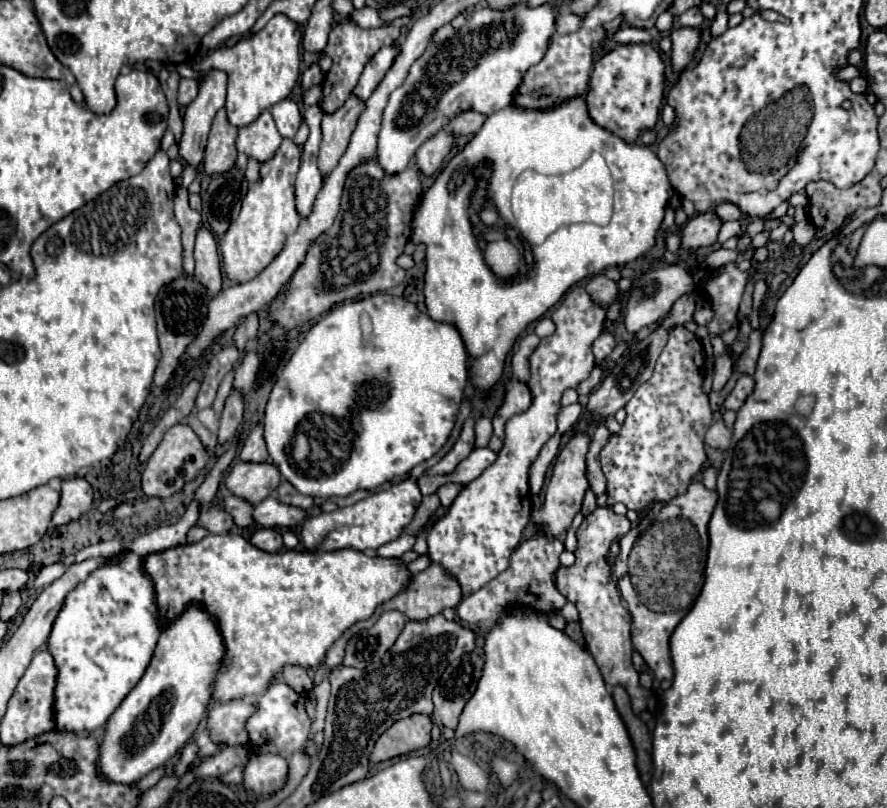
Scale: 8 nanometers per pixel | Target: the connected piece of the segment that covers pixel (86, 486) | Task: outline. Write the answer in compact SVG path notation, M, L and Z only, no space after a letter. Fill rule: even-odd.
M66 479L60 489L60 505L54 511L52 523L66 525L80 519L90 511L94 501L94 491L86 479Z

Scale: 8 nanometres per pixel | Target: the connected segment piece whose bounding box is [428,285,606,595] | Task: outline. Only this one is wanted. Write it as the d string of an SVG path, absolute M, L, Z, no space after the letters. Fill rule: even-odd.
M576 285L566 293L558 309L552 311L550 319L556 325L554 335L544 337L528 359L528 389L532 393L530 409L506 423L506 439L498 459L458 493L446 515L436 519L428 533L428 553L432 561L440 563L460 581L464 595L478 591L508 567L510 555L518 547L524 527L530 523L532 501L528 469L538 457L542 445L556 433L556 415L560 411L562 393L588 379L596 365L592 343L604 331L606 309L594 303L584 287Z

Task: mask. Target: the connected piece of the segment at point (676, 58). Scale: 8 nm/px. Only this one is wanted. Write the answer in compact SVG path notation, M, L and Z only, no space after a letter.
M678 27L672 29L672 67L682 71L694 57L700 43L700 29L696 27Z

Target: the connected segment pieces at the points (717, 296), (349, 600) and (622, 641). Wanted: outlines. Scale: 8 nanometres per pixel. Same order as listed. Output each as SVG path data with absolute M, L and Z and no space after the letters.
M728 263L722 273L712 275L710 281L706 281L704 291L710 293L712 309L714 309L714 319L710 321L708 329L710 333L722 333L732 327L738 311L738 303L744 293L744 285L748 279L752 279L754 269L748 271L738 271L736 263Z
M224 533L224 535L208 535L204 537L202 541L190 545L178 545L178 547L172 547L172 549L166 549L166 551L160 551L160 553L152 553L144 559L144 571L152 577L154 581L154 589L156 589L156 601L158 601L158 611L160 611L160 623L162 627L168 625L176 615L180 615L184 611L184 607L190 603L190 601L198 601L204 609L208 609L218 625L220 625L220 631L222 631L222 637L224 637L224 643L226 643L226 657L224 657L224 671L220 667L220 673L218 673L218 679L216 679L216 685L214 685L214 693L212 697L218 699L218 701L230 701L230 699L236 699L236 697L258 697L258 695L264 695L268 691L268 687L278 681L282 677L282 669L286 665L298 665L302 669L312 669L312 667L320 667L326 659L326 651L332 647L334 641L340 639L340 635L352 627L354 623L358 621L364 621L368 617L372 617L372 613L376 611L378 605L390 601L392 597L396 597L398 593L402 593L408 585L410 585L410 579L412 579L412 573L408 571L408 565L400 559L400 557L378 557L378 555L368 555L364 551L358 551L358 549L338 549L338 551L278 551L278 553L266 553L266 551L260 551L256 547L252 547L252 543L248 543L242 535L230 535L230 533Z
M598 507L588 513L582 525L576 531L578 547L576 547L576 563L572 567L558 567L554 575L554 583L558 591L576 605L580 613L580 627L582 637L588 653L594 657L596 665L602 671L606 685L616 687L622 685L634 705L634 715L640 717L644 723L652 725L658 713L658 699L652 697L648 689L642 689L638 681L638 671L632 665L632 641L630 641L630 625L632 615L624 607L620 589L616 579L612 577L612 565L608 561L608 551L612 543L618 543L630 531L630 521L622 515L616 515L612 507Z

